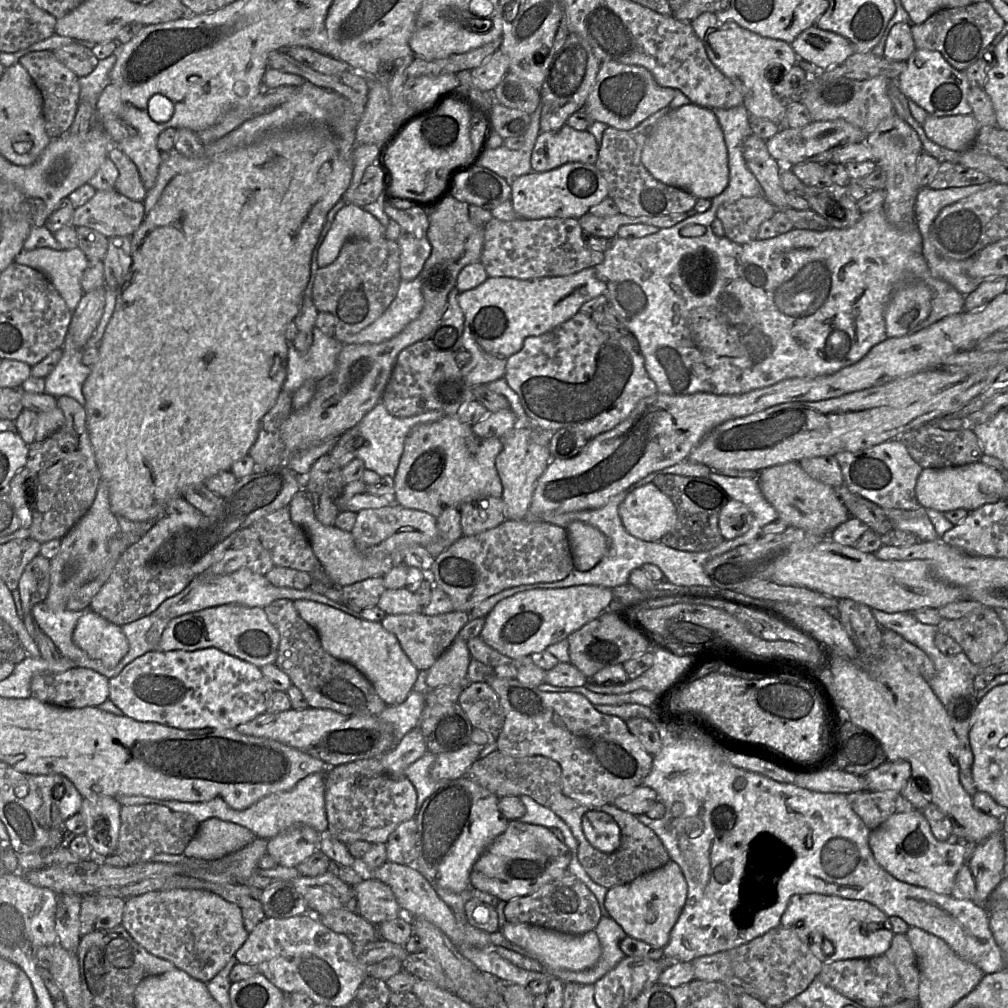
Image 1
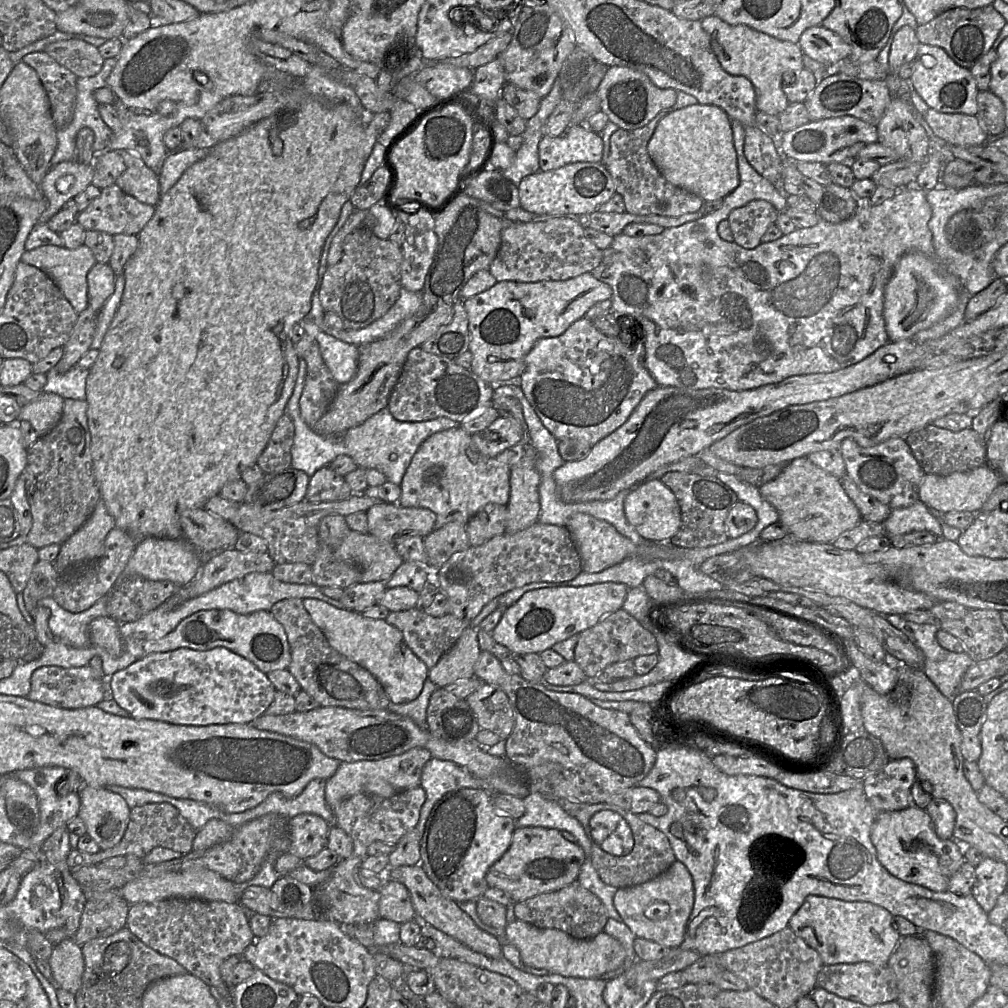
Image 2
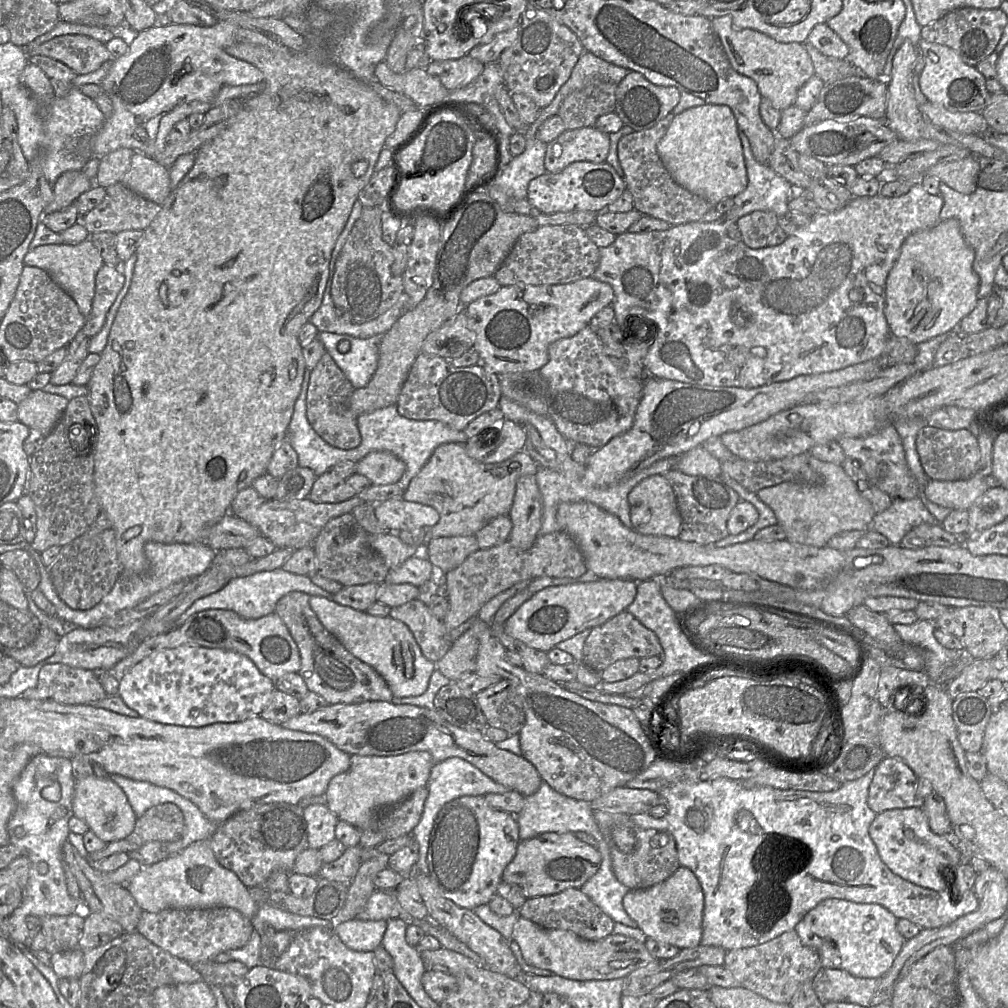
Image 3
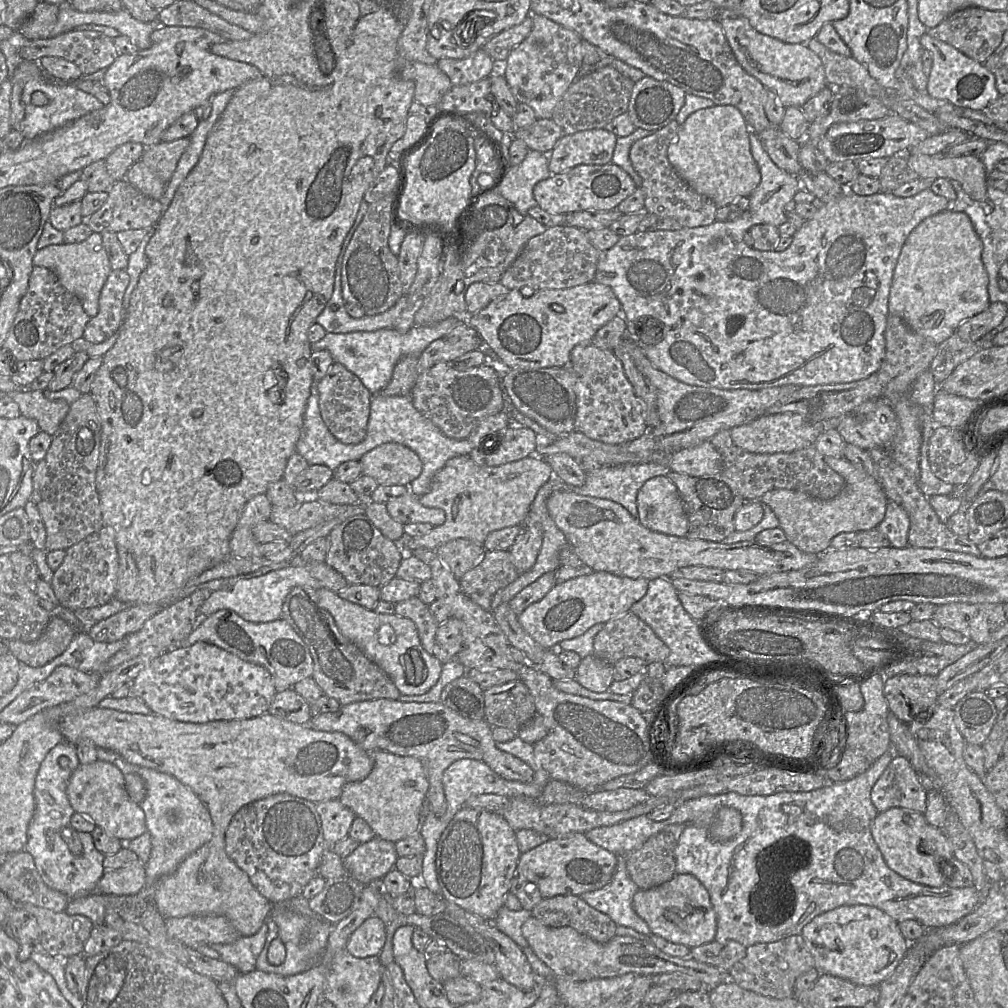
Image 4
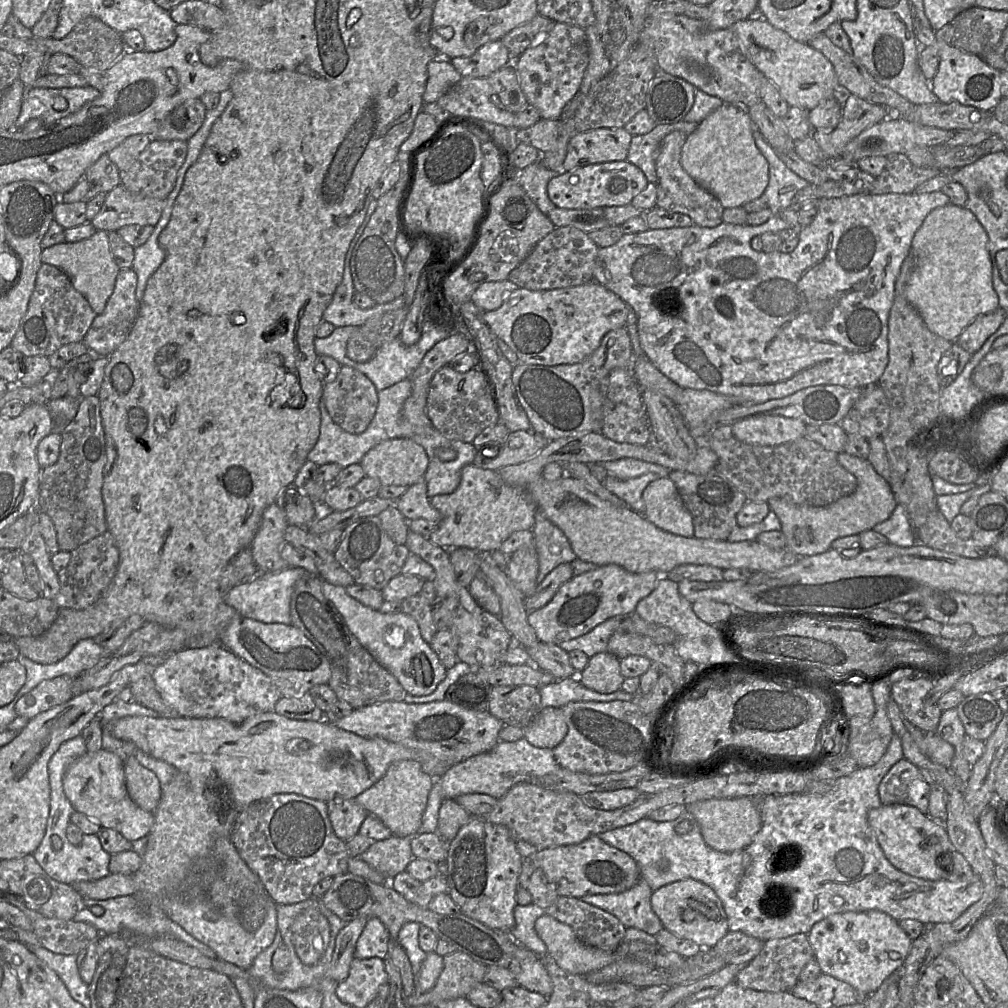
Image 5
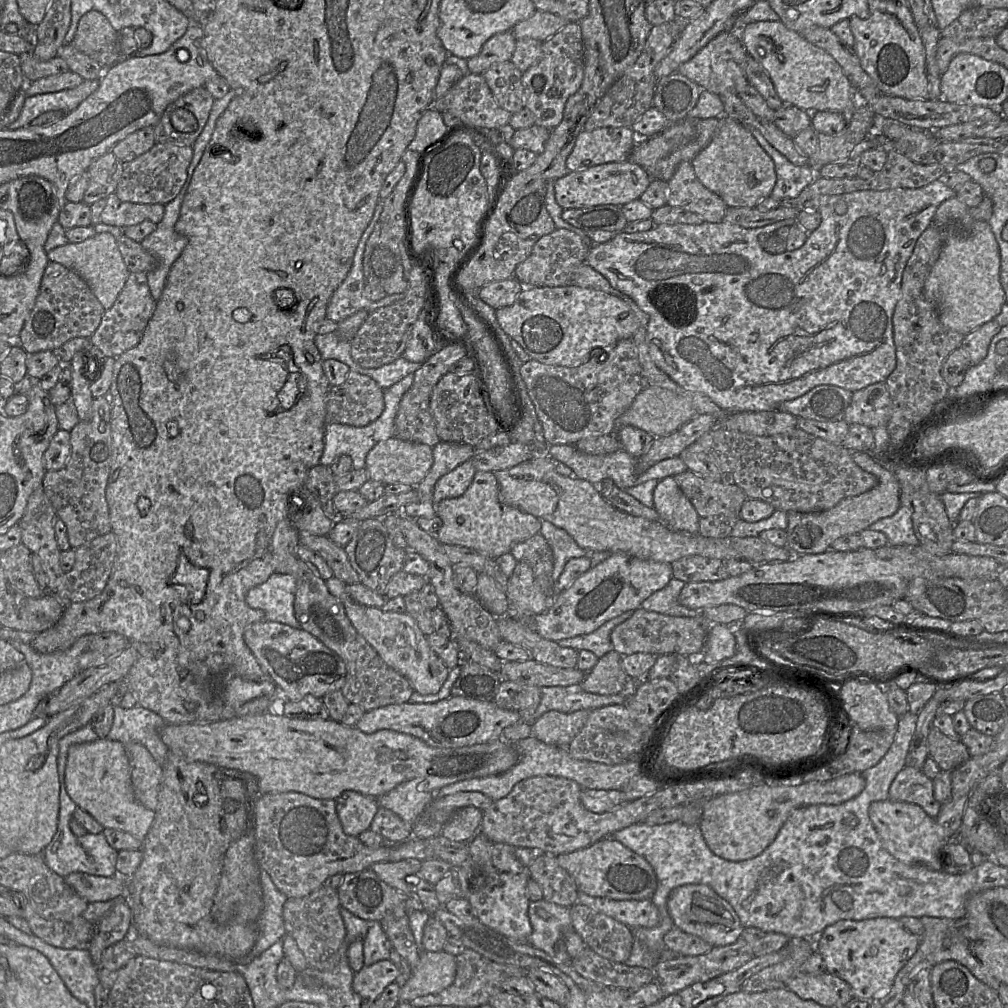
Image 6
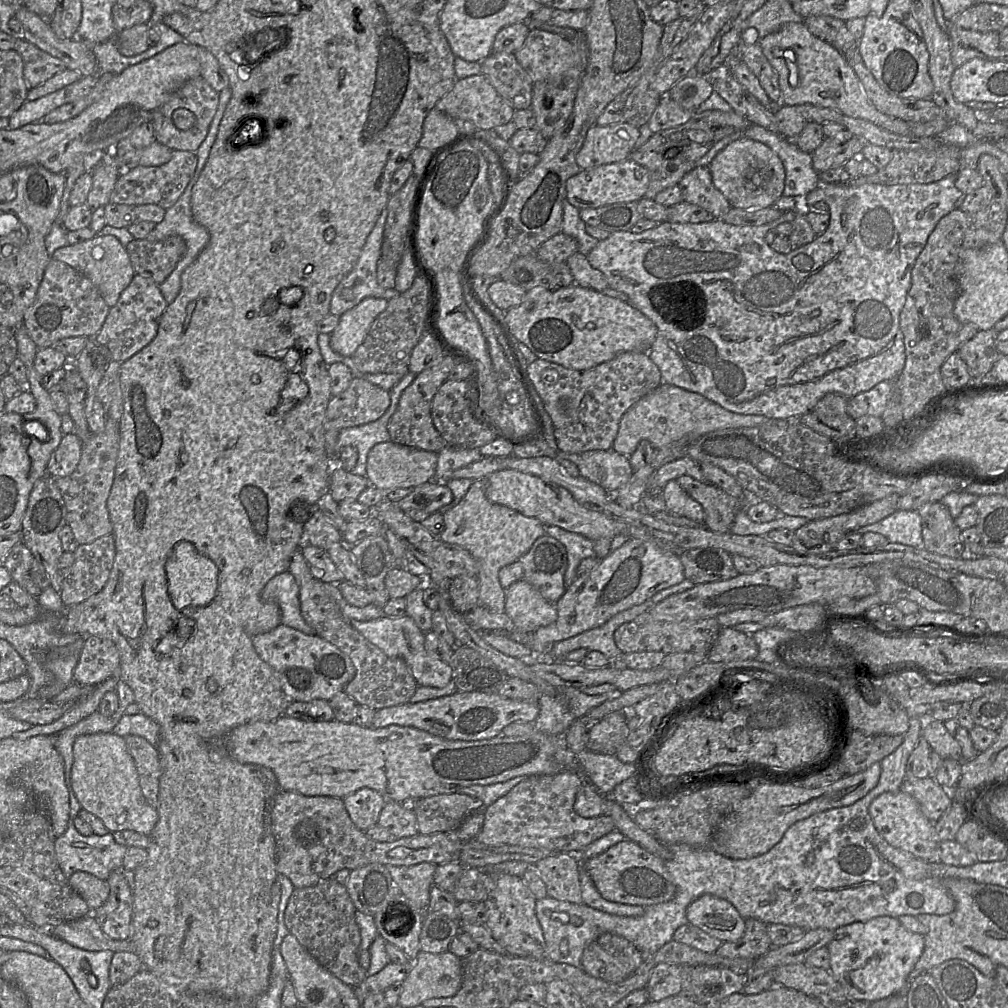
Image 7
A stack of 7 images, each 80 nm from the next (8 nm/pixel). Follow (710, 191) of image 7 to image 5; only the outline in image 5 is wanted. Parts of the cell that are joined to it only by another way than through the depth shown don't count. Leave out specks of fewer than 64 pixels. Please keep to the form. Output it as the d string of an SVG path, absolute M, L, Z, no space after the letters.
M676 130L666 135L660 143L655 157L657 175L656 207L672 213L685 214L692 219L693 225L708 228L716 227L723 222L722 215L725 208L714 195L700 187L683 169L681 165L681 149L685 140L686 135Z

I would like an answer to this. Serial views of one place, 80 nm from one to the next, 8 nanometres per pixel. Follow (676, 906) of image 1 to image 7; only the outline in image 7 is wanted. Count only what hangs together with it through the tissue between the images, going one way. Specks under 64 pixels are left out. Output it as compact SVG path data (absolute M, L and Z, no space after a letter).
M710 894L694 900L686 910L689 924L724 942L736 942L745 932L745 919L728 901Z

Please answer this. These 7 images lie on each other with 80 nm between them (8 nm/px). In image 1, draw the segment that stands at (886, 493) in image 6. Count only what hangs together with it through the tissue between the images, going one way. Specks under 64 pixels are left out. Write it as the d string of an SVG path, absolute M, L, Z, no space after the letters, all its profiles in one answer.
M792 461L763 469L759 474L758 484L763 496L788 526L828 537L851 517L836 489L809 476L798 462Z

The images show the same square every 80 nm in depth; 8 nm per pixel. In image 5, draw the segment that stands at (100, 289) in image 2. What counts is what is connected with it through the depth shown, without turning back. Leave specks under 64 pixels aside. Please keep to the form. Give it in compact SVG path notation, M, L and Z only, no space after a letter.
M120 269L113 293L109 297L105 310L95 317L83 342L88 350L93 350L100 356L110 356L128 337L139 314L140 301L136 295L137 274L130 269Z

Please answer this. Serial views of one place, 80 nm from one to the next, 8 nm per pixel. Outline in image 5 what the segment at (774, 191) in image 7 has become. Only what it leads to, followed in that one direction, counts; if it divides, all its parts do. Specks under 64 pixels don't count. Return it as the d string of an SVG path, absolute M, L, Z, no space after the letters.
M724 103L702 120L685 140L681 149L681 165L703 189L714 195L724 208L742 207L762 197L769 182L769 164L756 146L752 121L747 109Z

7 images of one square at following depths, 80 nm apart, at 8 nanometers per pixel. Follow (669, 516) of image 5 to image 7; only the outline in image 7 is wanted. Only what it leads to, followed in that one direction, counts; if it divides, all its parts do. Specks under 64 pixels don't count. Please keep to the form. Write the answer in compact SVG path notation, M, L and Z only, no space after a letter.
M676 480L668 481L660 492L667 511L703 524L704 510L702 505L694 500Z

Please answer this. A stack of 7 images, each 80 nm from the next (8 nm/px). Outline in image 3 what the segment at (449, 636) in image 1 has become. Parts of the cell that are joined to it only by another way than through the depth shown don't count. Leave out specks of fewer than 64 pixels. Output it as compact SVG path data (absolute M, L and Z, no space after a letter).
M418 599L392 607L389 616L408 626L423 656L431 662L438 662L454 643L444 621L436 618Z

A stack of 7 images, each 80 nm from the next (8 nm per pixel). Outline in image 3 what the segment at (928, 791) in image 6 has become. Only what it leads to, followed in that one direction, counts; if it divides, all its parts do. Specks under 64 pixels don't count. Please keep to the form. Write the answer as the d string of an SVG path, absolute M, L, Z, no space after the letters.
M885 757L875 768L874 777L868 788L868 806L876 814L891 809L922 807L924 799L916 793L918 777L901 758Z

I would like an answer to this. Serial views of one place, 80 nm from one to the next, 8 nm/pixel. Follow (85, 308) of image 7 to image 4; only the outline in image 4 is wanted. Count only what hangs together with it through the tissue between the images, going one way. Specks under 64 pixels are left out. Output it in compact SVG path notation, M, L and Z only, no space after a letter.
M34 266L27 292L2 347L9 350L16 361L44 360L65 345L79 344L89 320L81 301L62 286L53 272Z

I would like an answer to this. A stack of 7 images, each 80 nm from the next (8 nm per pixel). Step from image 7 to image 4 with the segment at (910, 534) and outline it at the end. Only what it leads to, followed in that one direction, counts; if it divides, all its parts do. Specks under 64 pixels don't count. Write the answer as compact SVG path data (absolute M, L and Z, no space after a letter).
M888 501L885 517L875 529L888 538L891 546L895 548L908 546L910 518L907 512L896 502Z

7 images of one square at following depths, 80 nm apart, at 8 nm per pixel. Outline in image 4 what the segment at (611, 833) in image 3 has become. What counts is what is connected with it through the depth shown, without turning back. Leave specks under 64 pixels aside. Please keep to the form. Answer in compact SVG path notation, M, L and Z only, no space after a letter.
M672 824L625 857L627 872L639 890L659 886L675 875L675 848L686 824Z

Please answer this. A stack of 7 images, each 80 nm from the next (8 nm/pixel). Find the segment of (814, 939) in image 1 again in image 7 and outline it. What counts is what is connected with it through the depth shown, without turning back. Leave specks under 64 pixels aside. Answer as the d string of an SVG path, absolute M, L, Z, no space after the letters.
M876 917L866 922L855 922L834 930L834 937L827 945L830 955L829 972L843 987L851 1001L869 1003L889 999L902 994L908 985L908 978L923 953L925 938L906 929L897 918Z

